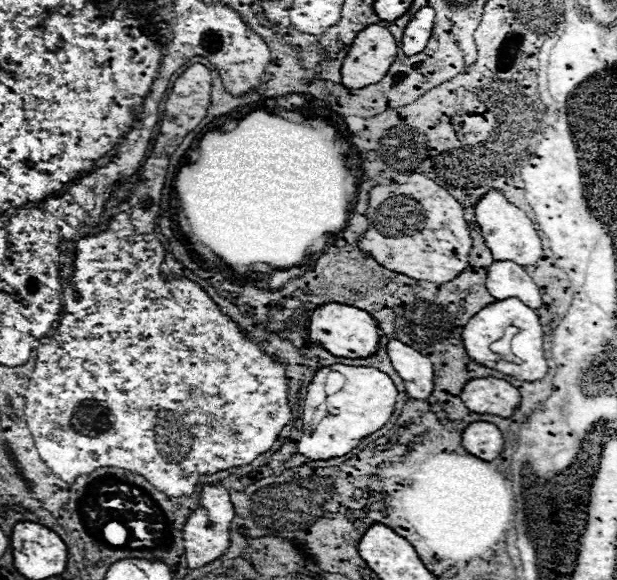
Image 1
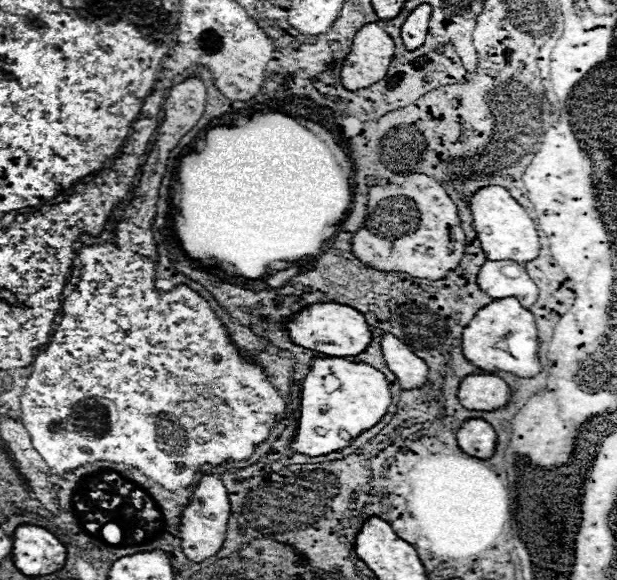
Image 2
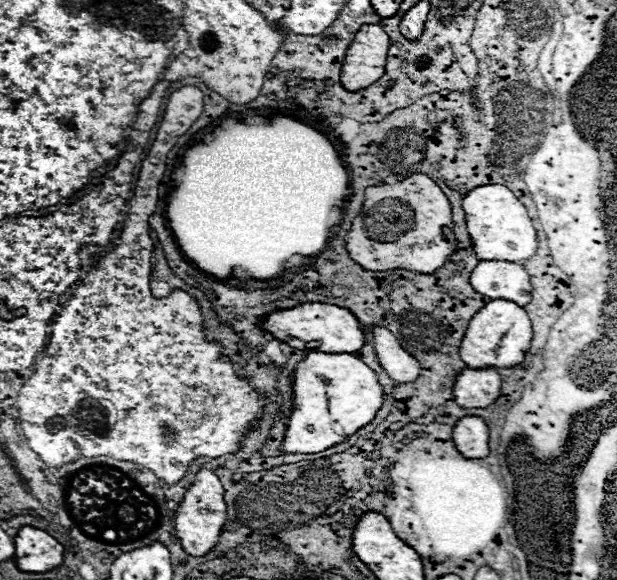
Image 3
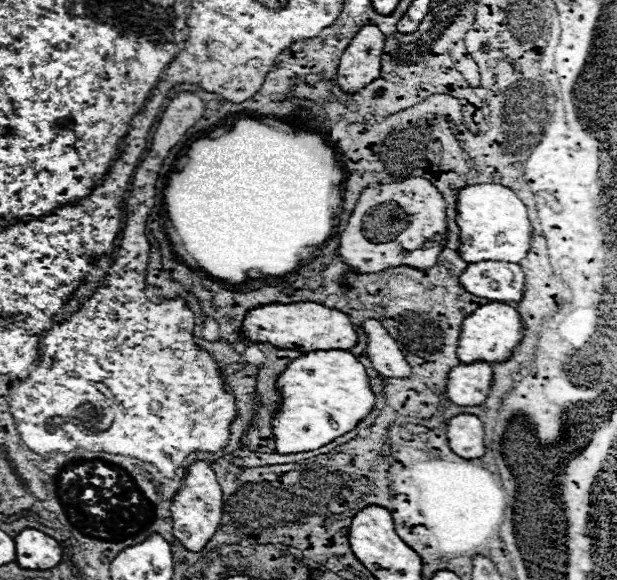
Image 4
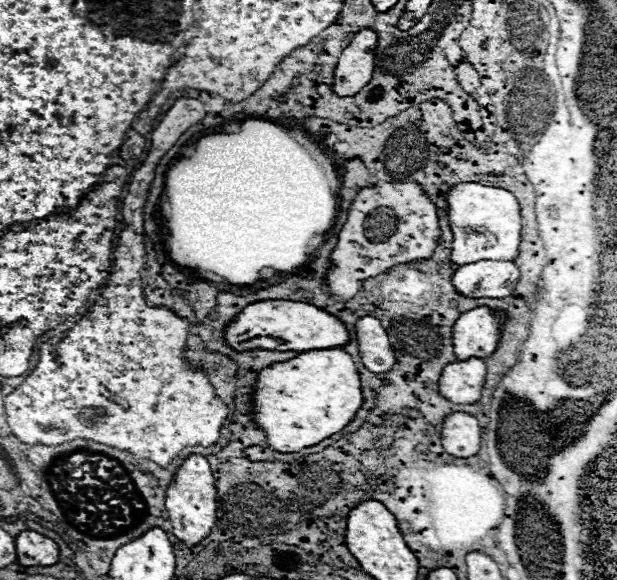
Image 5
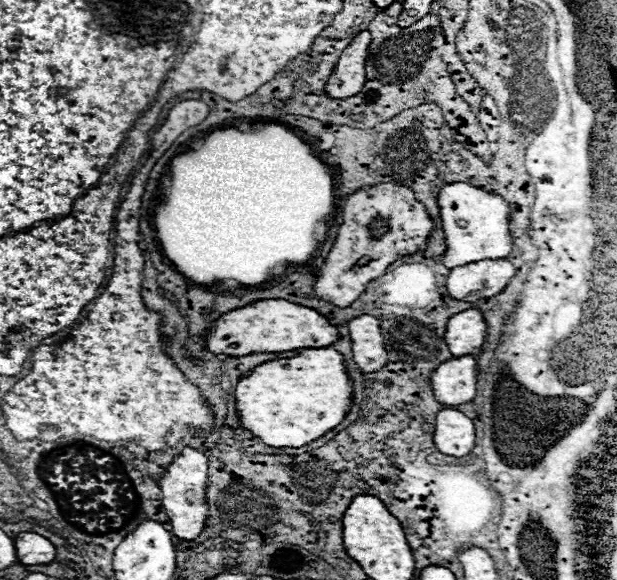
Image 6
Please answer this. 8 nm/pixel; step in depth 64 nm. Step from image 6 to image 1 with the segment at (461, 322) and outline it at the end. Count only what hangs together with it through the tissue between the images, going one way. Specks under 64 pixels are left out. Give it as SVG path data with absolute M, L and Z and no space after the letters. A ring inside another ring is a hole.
M506 298L506 300L496 300L488 306L484 306L478 314L474 314L470 318L470 322L464 326L462 332L462 342L464 342L464 350L466 354L470 354L470 358L474 362L480 362L482 366L488 366L492 370L504 372L508 376L514 376L518 380L526 380L526 382L534 382L544 378L544 374L548 372L546 360L544 360L544 348L542 348L542 326L538 320L538 314L528 308L524 302L520 302L518 298ZM514 332L514 336L510 338L510 352L516 356L516 360L508 360L504 354L500 352L492 352L490 344L498 342L504 338L504 334Z

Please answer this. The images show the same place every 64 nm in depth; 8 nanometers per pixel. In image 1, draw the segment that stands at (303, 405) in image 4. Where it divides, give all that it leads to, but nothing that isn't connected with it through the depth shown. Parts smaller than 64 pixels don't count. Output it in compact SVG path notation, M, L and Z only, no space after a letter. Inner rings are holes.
M348 364L320 366L306 390L308 392L304 398L304 418L302 418L304 426L298 442L298 452L310 460L328 460L332 456L344 456L346 452L350 452L364 436L376 432L388 422L398 396L394 382L384 372L372 366L348 366ZM330 370L336 370L346 378L342 390L334 394L328 394L324 390Z

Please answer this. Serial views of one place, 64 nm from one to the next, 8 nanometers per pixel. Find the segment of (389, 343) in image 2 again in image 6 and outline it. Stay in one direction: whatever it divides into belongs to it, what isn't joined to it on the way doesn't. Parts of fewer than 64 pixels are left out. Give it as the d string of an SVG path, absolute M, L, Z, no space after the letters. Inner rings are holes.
M358 316L350 320L348 336L352 340L352 356L358 370L376 372L388 362L380 334L380 322L374 316Z

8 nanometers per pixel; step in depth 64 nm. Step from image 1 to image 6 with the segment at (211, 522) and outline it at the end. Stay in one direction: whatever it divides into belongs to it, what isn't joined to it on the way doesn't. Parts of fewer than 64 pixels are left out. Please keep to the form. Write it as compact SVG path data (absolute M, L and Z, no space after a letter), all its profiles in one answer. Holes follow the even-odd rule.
M186 446L178 456L174 456L172 462L166 466L164 474L160 476L158 486L162 490L162 506L172 522L174 536L184 540L194 540L204 528L204 522L208 518L206 480L208 480L208 460L204 452L190 446Z

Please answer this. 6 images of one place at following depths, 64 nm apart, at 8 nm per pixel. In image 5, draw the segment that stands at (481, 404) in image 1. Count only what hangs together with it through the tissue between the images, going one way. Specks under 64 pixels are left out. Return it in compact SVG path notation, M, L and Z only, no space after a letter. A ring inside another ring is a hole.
M480 358L450 362L438 378L440 396L452 404L474 404L480 400L484 376L486 364Z

